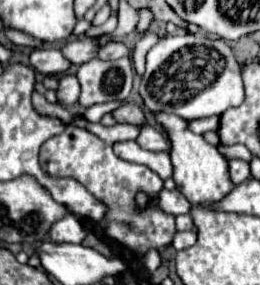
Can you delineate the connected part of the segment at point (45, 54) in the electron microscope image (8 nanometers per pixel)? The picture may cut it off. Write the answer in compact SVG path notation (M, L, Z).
M41 47L31 53L31 67L43 75L57 75L57 73L67 73L71 63L63 57L61 49Z

